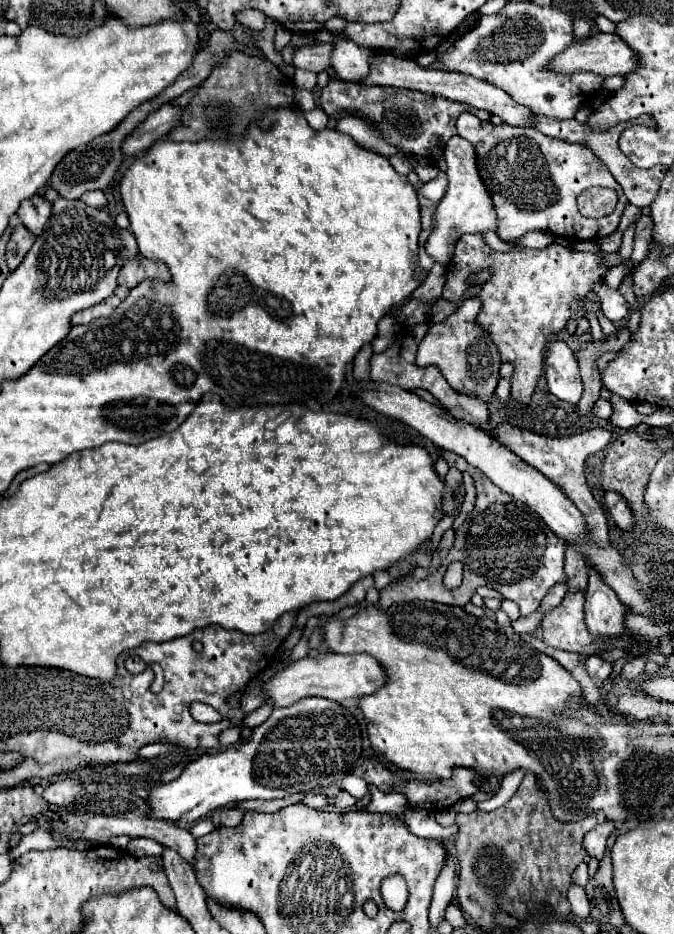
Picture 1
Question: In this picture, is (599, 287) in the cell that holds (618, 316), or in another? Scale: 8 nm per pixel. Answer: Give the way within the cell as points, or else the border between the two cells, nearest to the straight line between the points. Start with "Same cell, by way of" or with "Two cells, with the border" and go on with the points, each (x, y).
Same cell, by way of (608, 302)

